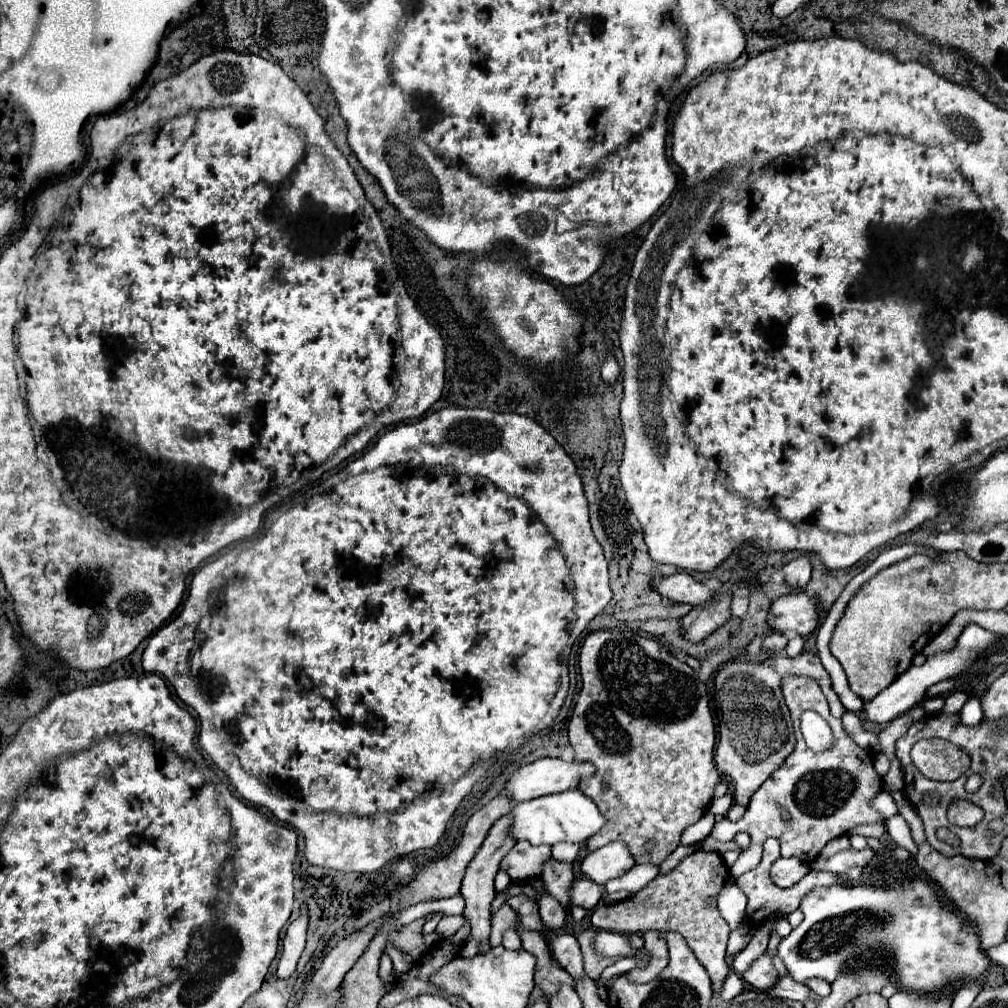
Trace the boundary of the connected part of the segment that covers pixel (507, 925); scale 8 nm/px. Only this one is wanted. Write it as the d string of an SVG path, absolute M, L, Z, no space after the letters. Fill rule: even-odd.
M505 902L505 904L501 906L501 910L499 910L499 912L493 916L493 920L491 920L491 946L499 946L499 944L501 944L503 932L505 932L505 930L511 930L513 924L515 924L515 920L517 920L515 910Z

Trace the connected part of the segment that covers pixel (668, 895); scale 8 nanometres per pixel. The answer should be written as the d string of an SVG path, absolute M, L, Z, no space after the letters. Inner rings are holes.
M697 850L691 856L685 856L671 872L651 880L635 896L615 904L599 904L591 912L591 922L597 930L619 932L619 934L637 934L649 930L679 932L687 940L689 948L695 952L697 960L709 972L713 982L713 992L719 994L727 974L731 972L731 968L725 962L725 948L731 930L725 918L719 914L713 898L725 886L727 878L729 878L729 870L719 854Z

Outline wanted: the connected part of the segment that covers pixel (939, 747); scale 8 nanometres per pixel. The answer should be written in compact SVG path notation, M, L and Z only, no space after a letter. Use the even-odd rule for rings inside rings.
M919 740L911 750L913 764L931 780L957 780L971 766L971 758L947 740Z

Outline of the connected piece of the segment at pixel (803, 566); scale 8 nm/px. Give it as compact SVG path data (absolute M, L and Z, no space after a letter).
M799 556L789 564L785 564L781 570L785 574L787 586L791 586L793 590L801 590L811 578L811 560L809 556Z

